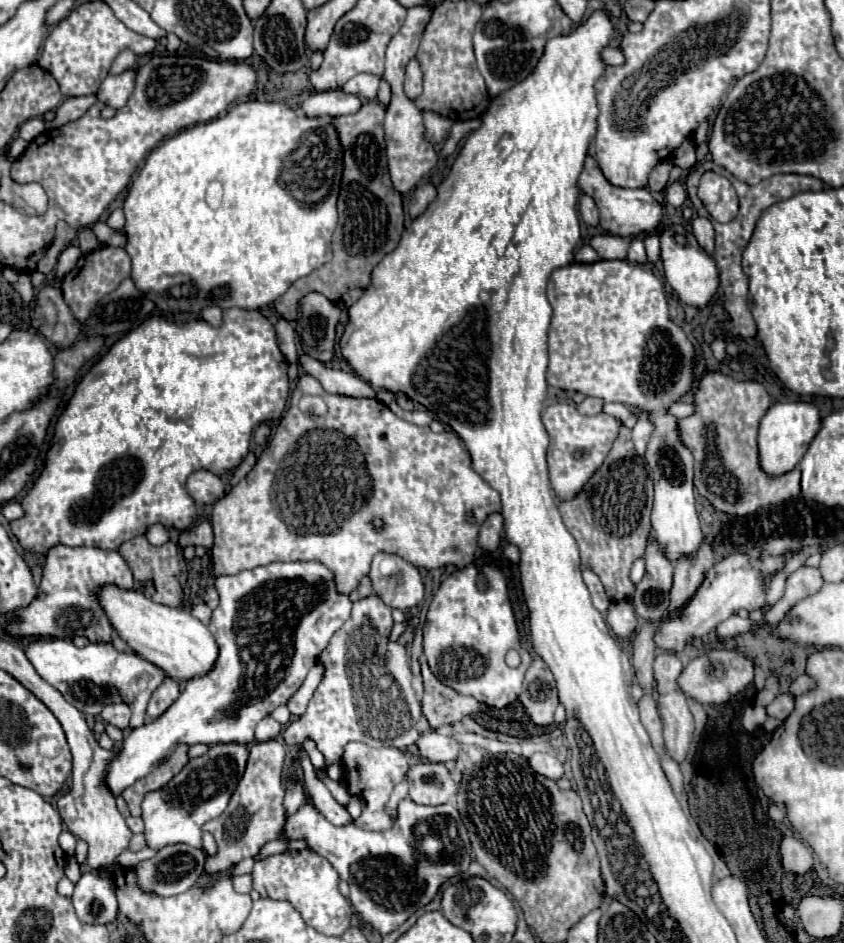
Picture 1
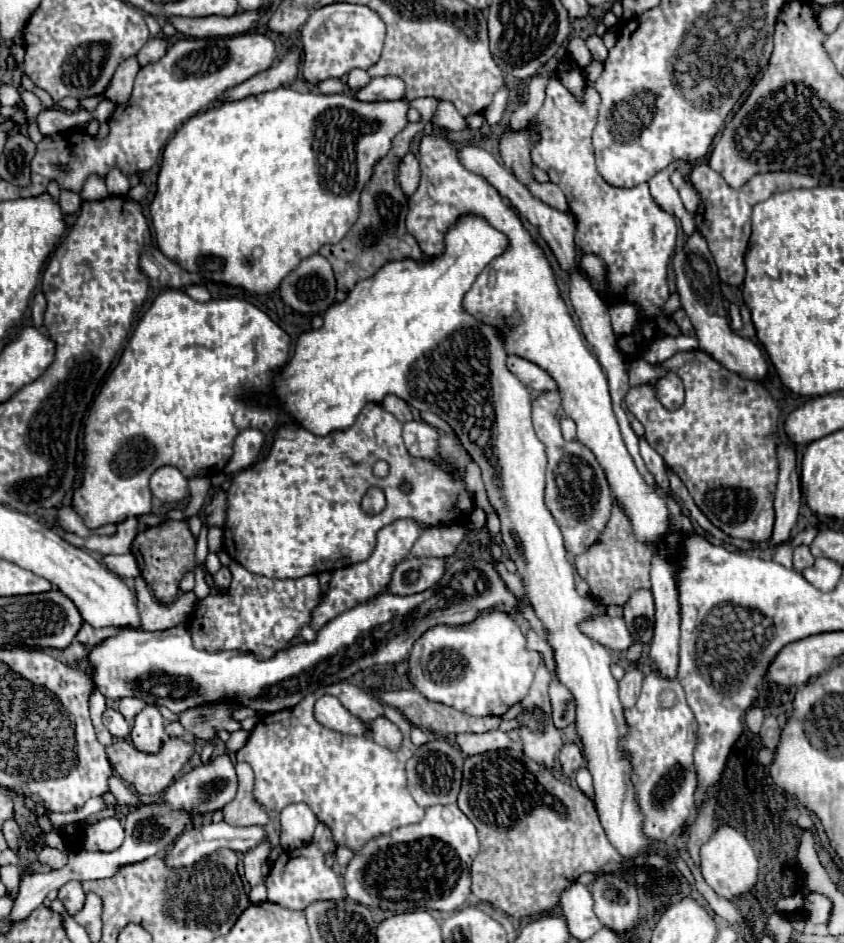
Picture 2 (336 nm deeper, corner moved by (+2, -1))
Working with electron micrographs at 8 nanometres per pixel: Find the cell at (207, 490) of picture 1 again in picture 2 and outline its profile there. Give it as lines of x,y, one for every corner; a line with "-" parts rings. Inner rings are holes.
159,467
149,481
153,497
165,503
177,503
187,495
187,479
175,467

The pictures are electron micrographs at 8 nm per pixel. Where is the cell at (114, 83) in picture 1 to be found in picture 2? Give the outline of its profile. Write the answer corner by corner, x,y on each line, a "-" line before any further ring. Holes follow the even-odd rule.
151,37
151,39
143,45
143,49
137,53
139,65
145,67
147,63
153,63
153,61
161,59
161,57
165,55
167,47
169,47
169,41
167,41
165,37

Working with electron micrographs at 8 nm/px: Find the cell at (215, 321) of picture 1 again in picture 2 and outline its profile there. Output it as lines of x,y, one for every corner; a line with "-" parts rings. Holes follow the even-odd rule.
189,285
185,289
185,293
189,293
189,297
193,297
195,301
209,301
211,299
211,293
207,291
205,285

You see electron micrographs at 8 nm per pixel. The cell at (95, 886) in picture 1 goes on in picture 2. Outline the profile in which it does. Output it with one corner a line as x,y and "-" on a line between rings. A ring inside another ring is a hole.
69,881
65,883
59,893
57,893
59,901
65,905
65,909
73,915
77,913
77,909
81,909
81,905
85,903
85,893
83,893
83,887
79,881

